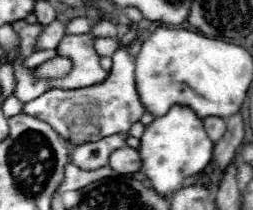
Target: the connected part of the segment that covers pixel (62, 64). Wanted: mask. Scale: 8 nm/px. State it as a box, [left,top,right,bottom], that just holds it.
[35,57,71,79]

